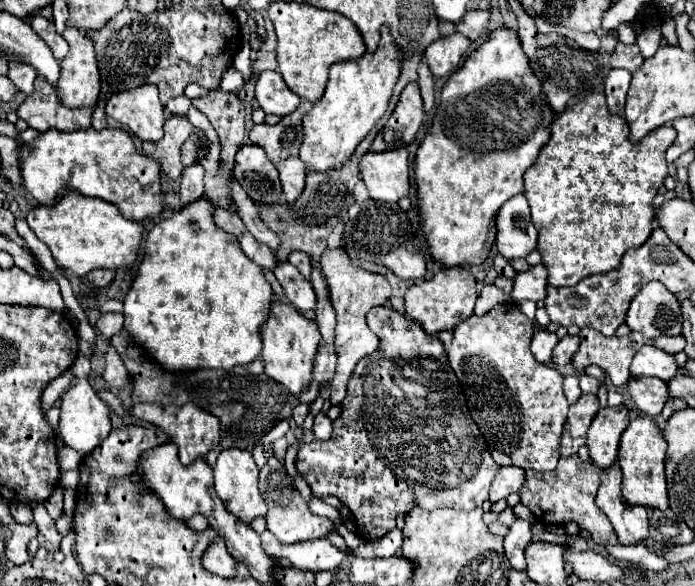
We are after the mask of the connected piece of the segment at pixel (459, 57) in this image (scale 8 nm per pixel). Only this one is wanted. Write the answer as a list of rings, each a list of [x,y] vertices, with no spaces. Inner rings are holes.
[[[450,34],[450,36],[444,36],[444,38],[438,38],[434,40],[426,52],[424,52],[424,58],[430,66],[430,72],[440,78],[440,76],[446,76],[446,74],[452,74],[458,70],[460,62],[464,60],[464,56],[468,54],[468,48],[470,48],[470,40],[462,34]]]

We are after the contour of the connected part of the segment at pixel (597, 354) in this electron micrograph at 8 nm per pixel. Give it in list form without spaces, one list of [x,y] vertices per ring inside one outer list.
[[[582,328],[580,332],[580,350],[572,358],[572,366],[576,370],[584,370],[590,364],[600,366],[610,382],[616,388],[622,388],[632,378],[630,374],[630,362],[632,356],[644,346],[644,338],[636,334],[628,336],[604,336],[596,332],[594,328]]]

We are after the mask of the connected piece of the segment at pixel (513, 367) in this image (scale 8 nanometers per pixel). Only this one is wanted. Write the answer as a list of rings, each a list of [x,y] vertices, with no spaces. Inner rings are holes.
[[[514,302],[498,304],[484,316],[470,316],[454,328],[452,344],[448,346],[448,362],[466,394],[472,420],[484,434],[492,458],[500,466],[518,466],[524,470],[552,472],[560,460],[560,436],[564,430],[564,416],[568,402],[562,390],[564,376],[548,366],[540,364],[532,352],[532,320],[528,320]]]

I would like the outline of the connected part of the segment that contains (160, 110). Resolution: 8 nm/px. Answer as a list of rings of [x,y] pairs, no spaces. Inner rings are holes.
[[[142,84],[140,88],[132,88],[132,90],[124,90],[114,94],[108,104],[106,104],[106,114],[110,118],[114,118],[116,122],[120,122],[126,130],[134,132],[138,138],[142,140],[160,140],[164,130],[164,106],[158,100],[158,88],[154,84]]]

